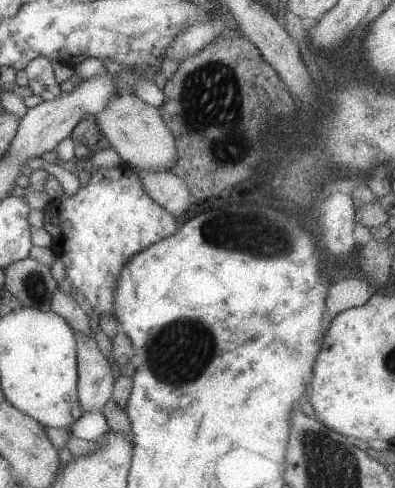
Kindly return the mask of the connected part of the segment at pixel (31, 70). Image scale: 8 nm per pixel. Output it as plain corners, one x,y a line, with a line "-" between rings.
41,55
34,57
24,68
24,73
28,75
28,87
42,99
50,101
62,93
56,77
54,77
52,62
46,57

